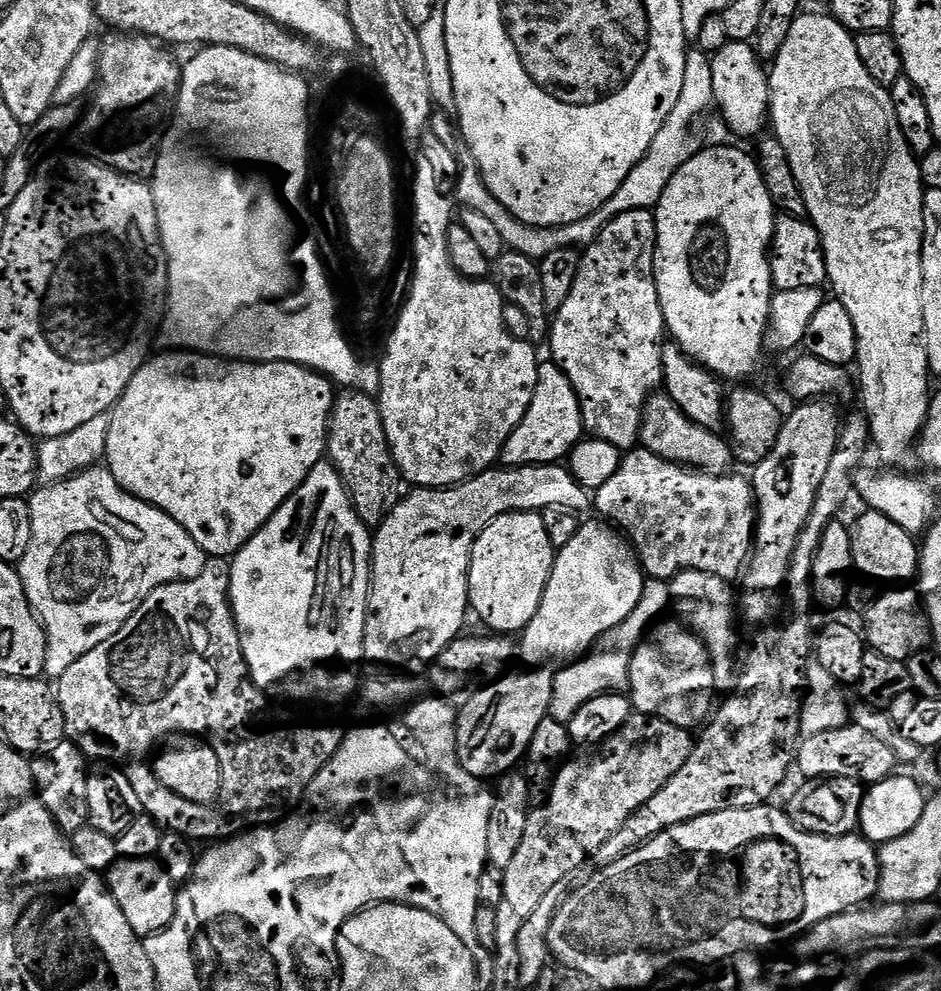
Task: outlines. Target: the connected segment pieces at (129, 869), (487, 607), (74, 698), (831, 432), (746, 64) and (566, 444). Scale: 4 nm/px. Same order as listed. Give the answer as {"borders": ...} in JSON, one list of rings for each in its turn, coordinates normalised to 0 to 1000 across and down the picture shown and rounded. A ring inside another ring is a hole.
{"borders":[[[[126,867],[122,874],[116,876],[113,881],[113,891],[116,900],[119,901],[121,910],[134,922],[134,930],[138,930],[138,938],[150,947],[163,945],[165,940],[171,940],[185,926],[187,917],[188,893],[184,892],[176,878],[170,873],[170,869],[160,868],[134,868]]],[[[539,517],[538,519],[533,519],[529,523],[525,523],[525,527],[521,527],[521,531],[516,531],[516,535],[512,535],[512,539],[509,543],[504,547],[504,551],[502,552],[502,562],[499,563],[499,571],[497,572],[497,607],[501,614],[501,617],[504,619],[504,622],[507,622],[508,625],[511,626],[512,629],[515,630],[515,635],[522,636],[527,640],[553,640],[556,639],[558,632],[561,631],[563,627],[567,624],[567,620],[572,620],[572,612],[576,607],[576,599],[580,595],[580,591],[582,590],[582,584],[584,583],[584,579],[587,578],[587,572],[591,570],[591,559],[592,554],[587,552],[587,548],[584,547],[584,539],[580,539],[580,527],[578,526],[577,520],[573,517]]],[[[221,563],[210,583],[168,591],[149,608],[147,616],[134,624],[125,640],[87,660],[70,680],[63,682],[57,694],[64,707],[69,744],[95,768],[114,769],[132,779],[138,793],[142,793],[142,801],[147,801],[152,822],[165,827],[171,837],[193,842],[205,850],[237,850],[273,834],[299,830],[304,820],[324,806],[327,794],[342,773],[355,765],[368,742],[367,736],[357,731],[326,731],[323,727],[271,731],[268,728],[279,716],[283,702],[268,689],[255,655],[255,638],[247,623],[245,586],[247,570],[241,564]],[[184,741],[211,743],[232,761],[236,793],[234,804],[226,810],[202,809],[172,793],[166,784],[166,776],[159,770],[162,754]]],[[[875,403],[851,407],[846,413],[840,415],[833,421],[833,429],[827,438],[827,446],[823,446],[823,454],[814,458],[810,467],[798,473],[797,483],[799,492],[803,495],[803,544],[801,556],[793,570],[793,576],[789,581],[789,590],[795,598],[784,605],[784,614],[799,630],[812,632],[825,618],[825,613],[831,609],[831,605],[823,598],[834,592],[837,587],[837,572],[842,566],[844,553],[849,540],[857,531],[857,525],[861,523],[861,517],[865,515],[865,503],[869,498],[869,490],[874,487],[874,481],[882,471],[882,462],[888,453],[888,443],[893,441],[895,427],[894,417],[888,417],[889,409],[877,406]]],[[[775,42],[757,57],[757,70],[763,113],[765,109],[775,131],[786,137],[807,138],[818,121],[820,91],[817,74],[802,47],[795,42]]],[[[578,365],[572,373],[567,402],[555,426],[536,447],[533,464],[541,472],[554,472],[560,468],[590,468],[598,465],[621,439],[621,419],[611,390],[590,365]]]]}

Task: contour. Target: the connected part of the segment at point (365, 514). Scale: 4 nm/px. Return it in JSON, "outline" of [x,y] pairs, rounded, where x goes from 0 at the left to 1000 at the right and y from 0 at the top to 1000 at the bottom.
{"outline":[[[366,394],[358,399],[353,425],[349,428],[346,460],[359,474],[370,502],[374,504],[374,513],[385,528],[403,531],[427,503],[427,481],[406,430],[404,409],[392,397]]]}

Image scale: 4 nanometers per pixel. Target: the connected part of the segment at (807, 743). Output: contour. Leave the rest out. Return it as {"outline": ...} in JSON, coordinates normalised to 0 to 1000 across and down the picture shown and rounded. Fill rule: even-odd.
{"outline":[[[900,730],[891,737],[878,737],[878,741],[854,743],[850,755],[846,758],[845,774],[850,774],[854,785],[874,787],[881,783],[886,785],[908,785],[919,793],[940,787],[943,783],[953,778],[954,766],[950,756],[929,745],[921,737],[916,737],[908,730]]]}

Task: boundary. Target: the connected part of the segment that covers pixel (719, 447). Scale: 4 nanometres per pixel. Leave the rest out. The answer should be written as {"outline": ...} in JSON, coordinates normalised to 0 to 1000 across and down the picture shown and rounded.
{"outline":[[[694,398],[689,403],[689,408],[684,412],[684,425],[680,431],[679,447],[685,456],[694,456],[717,468],[725,468],[732,472],[743,472],[745,476],[753,476],[760,480],[770,479],[777,473],[774,471],[779,471],[780,468],[777,447],[768,439],[733,426],[733,422],[729,422],[729,418],[725,418],[725,414],[721,414],[716,410],[716,406],[709,398]]]}

